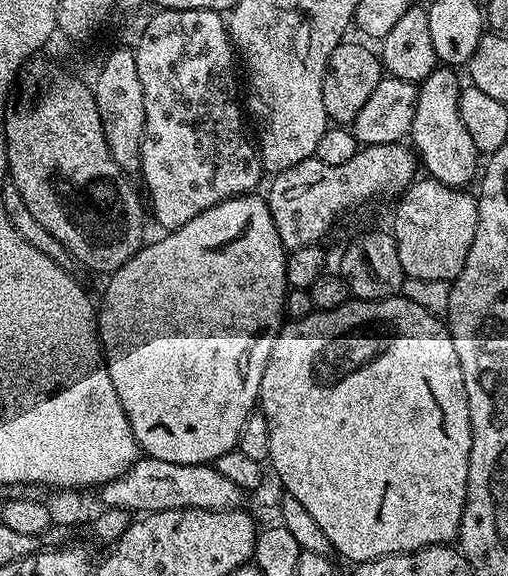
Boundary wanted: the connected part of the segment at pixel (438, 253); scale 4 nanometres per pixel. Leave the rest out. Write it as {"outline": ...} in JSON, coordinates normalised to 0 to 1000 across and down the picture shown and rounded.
{"outline":[[[846,306],[827,307],[801,325],[778,365],[778,422],[789,465],[803,483],[888,490],[915,465],[923,431],[943,387],[943,354],[933,335],[878,323]]]}

